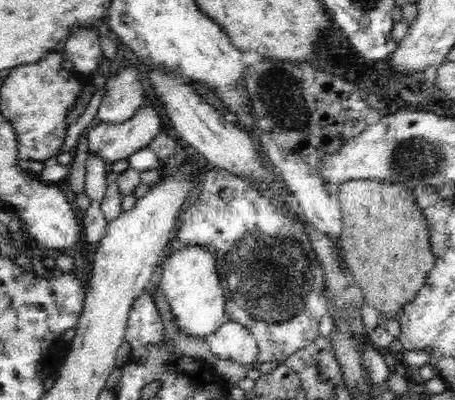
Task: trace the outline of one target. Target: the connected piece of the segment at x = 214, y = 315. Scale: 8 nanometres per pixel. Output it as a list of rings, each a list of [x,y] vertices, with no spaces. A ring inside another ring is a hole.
[[[200,247],[174,249],[161,265],[162,280],[159,287],[165,298],[168,298],[172,314],[176,316],[176,324],[180,326],[180,330],[196,338],[214,335],[218,328],[229,321],[225,314],[226,295],[220,285],[217,261],[214,251],[210,250]]]

